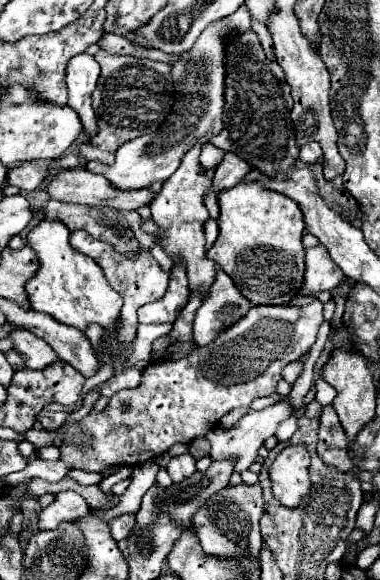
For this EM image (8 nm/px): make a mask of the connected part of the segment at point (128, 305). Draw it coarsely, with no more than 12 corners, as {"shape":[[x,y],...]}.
{"shape":[[85,230],[71,246],[93,258],[123,296],[113,350],[137,334],[137,308],[161,298],[169,274],[141,248],[125,258]]}

